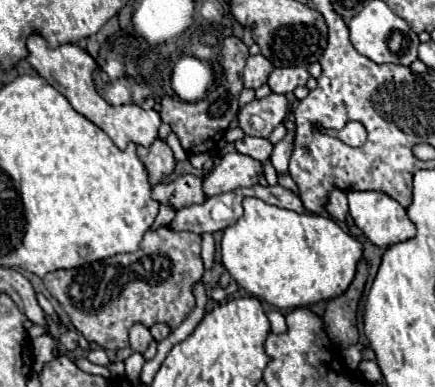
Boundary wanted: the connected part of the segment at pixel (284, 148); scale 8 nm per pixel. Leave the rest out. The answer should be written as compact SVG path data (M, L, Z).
M285 121L285 129L287 135L273 147L271 153L271 161L275 165L275 169L279 173L287 173L287 165L289 165L289 157L293 153L293 139L295 139L295 123L293 121Z

